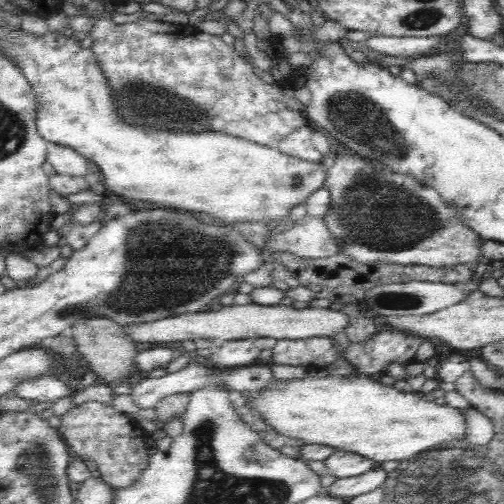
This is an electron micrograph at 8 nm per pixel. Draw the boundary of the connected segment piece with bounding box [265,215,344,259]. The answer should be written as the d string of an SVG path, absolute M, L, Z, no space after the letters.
M307 215L294 228L272 235L265 249L269 259L276 252L289 252L304 258L328 258L342 253L344 245L330 233L324 221Z

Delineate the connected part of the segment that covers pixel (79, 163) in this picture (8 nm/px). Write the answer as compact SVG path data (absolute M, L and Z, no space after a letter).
M49 144L47 162L62 176L84 177L88 173L88 159L63 145Z

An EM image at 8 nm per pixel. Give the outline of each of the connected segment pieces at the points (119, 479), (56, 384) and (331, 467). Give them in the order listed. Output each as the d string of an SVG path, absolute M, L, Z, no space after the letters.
M86 402L80 406L70 407L58 418L58 433L72 457L96 462L100 479L111 487L130 486L146 468L152 450L146 448L144 439L150 434L129 415L118 413L116 409L101 402Z
M44 376L36 380L28 380L24 384L20 384L13 393L24 400L28 400L34 404L39 402L58 402L62 398L72 396L70 388L52 376Z
M333 449L334 454L330 454L326 460L323 474L336 476L337 479L360 476L374 468L377 464L369 458L364 458L359 454L349 453L340 449Z

